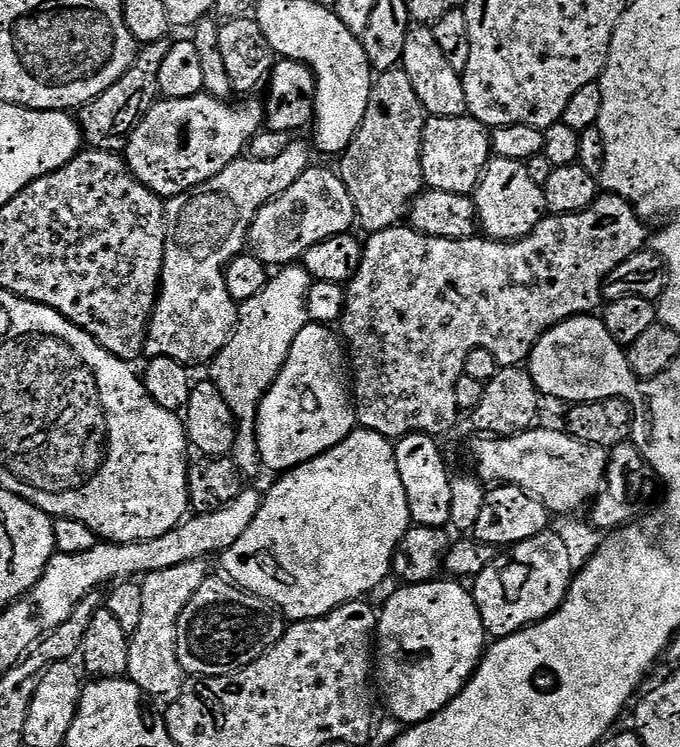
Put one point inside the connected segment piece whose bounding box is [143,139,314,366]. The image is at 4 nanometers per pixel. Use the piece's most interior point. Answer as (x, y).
(194, 318)

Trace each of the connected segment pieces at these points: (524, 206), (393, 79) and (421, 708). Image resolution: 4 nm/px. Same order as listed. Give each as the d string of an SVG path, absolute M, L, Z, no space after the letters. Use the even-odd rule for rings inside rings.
M497 156L488 161L488 167L484 170L484 177L474 193L474 203L479 209L478 224L485 237L494 240L521 240L526 234L538 226L538 222L546 215L546 198L541 184L530 178L530 170L527 163L522 160L511 160Z
M397 66L391 68L388 72L381 72L375 77L372 85L372 93L369 98L369 105L366 109L366 114L362 120L360 129L354 134L353 140L342 155L339 157L340 168L338 167L338 175L342 178L342 182L346 186L346 190L350 190L350 198L354 202L356 207L356 219L359 227L365 228L365 233L371 234L374 232L381 232L387 228L395 228L407 217L409 208L412 207L413 202L416 201L416 197L421 192L425 191L426 185L424 182L424 171L422 170L422 138L424 137L424 122L426 119L426 113L422 102L418 102L418 94L414 94L414 86L410 82L410 78L404 73L403 67Z
M437 578L426 582L425 584L404 584L397 590L392 598L379 609L378 623L376 625L376 639L374 641L374 680L378 685L378 692L384 695L384 704L388 707L387 715L393 720L400 721L401 725L411 726L420 724L423 720L429 720L435 712L440 712L446 707L457 694L468 685L468 679L476 672L476 667L480 664L486 651L486 633L484 623L482 622L482 614L478 614L478 606L474 602L471 591L467 587L464 588L463 583L457 582L452 578Z

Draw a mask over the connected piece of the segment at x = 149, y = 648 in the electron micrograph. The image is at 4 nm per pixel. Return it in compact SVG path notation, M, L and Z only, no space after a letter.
M195 560L194 562L182 562L182 566L172 566L170 570L158 570L150 575L143 577L142 580L142 622L138 622L138 630L128 641L130 650L130 662L128 663L127 679L133 680L138 687L144 691L145 697L149 701L157 700L161 706L173 704L182 694L182 686L186 679L186 673L182 662L178 662L178 618L182 610L194 598L198 586L206 582L210 575L210 569L207 568L204 560Z

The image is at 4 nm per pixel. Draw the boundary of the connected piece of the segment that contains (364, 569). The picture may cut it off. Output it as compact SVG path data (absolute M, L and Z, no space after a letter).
M353 430L344 441L331 448L329 452L323 452L321 456L316 456L305 464L299 464L292 471L283 473L277 480L280 481L269 490L268 496L266 492L263 497L258 510L258 518L254 518L254 522L250 522L250 526L246 526L246 534L242 534L242 538L238 538L238 542L234 542L234 546L230 546L222 553L222 560L224 560L223 575L231 580L236 587L242 588L246 592L252 592L255 596L260 596L264 600L269 600L292 622L313 620L319 616L325 616L327 612L342 606L346 602L367 597L368 592L373 590L382 578L386 578L391 573L392 559L396 553L396 547L402 542L406 530L410 527L406 490L402 486L402 478L398 478L398 462L396 461L393 441L377 432Z

